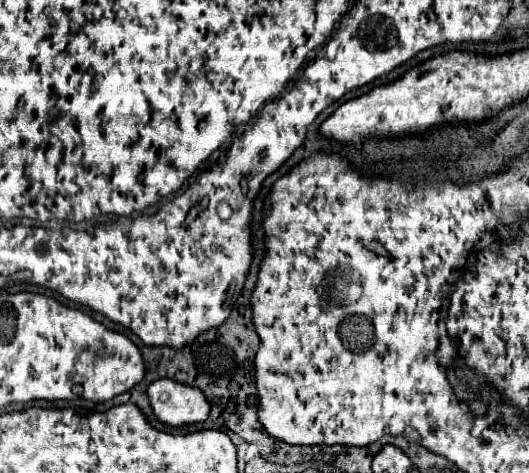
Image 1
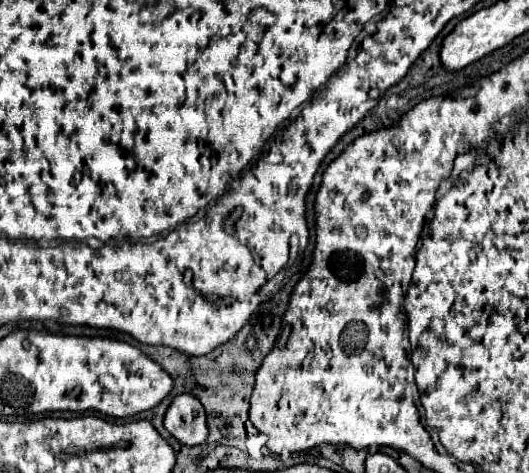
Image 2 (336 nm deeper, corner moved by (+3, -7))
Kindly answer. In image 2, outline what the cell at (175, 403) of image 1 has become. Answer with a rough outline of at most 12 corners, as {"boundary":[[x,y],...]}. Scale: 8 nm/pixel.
{"boundary":[[188,393],[164,415],[170,435],[188,447],[208,437],[204,407]]}

